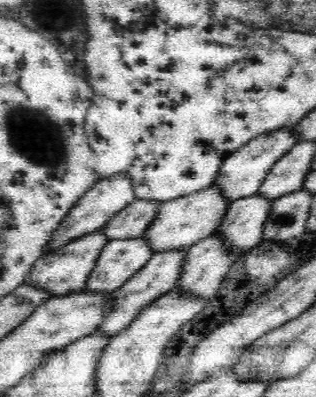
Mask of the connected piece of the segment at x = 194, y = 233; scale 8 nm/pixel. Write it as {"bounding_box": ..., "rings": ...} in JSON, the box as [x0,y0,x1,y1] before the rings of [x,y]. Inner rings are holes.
{"bounding_box":[143,184,227,253],"rings":[[[210,184],[208,188],[162,203],[153,223],[143,234],[144,241],[148,242],[154,253],[164,250],[184,250],[190,245],[197,244],[200,240],[210,237],[219,228],[223,216],[227,211],[227,202],[221,190]]]}

